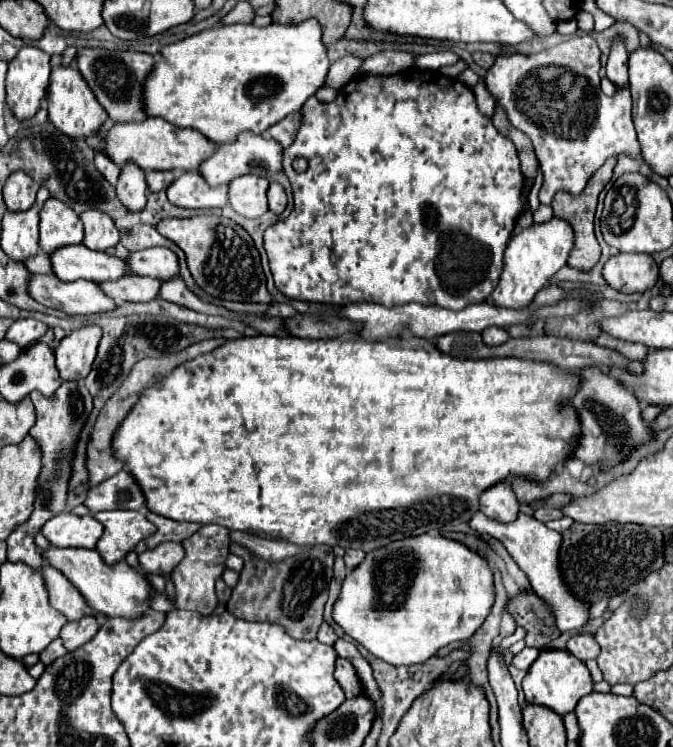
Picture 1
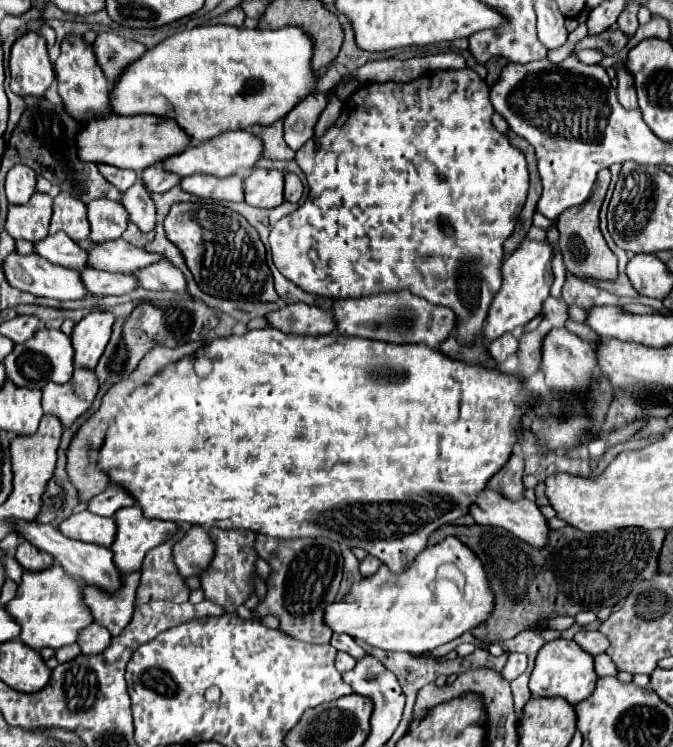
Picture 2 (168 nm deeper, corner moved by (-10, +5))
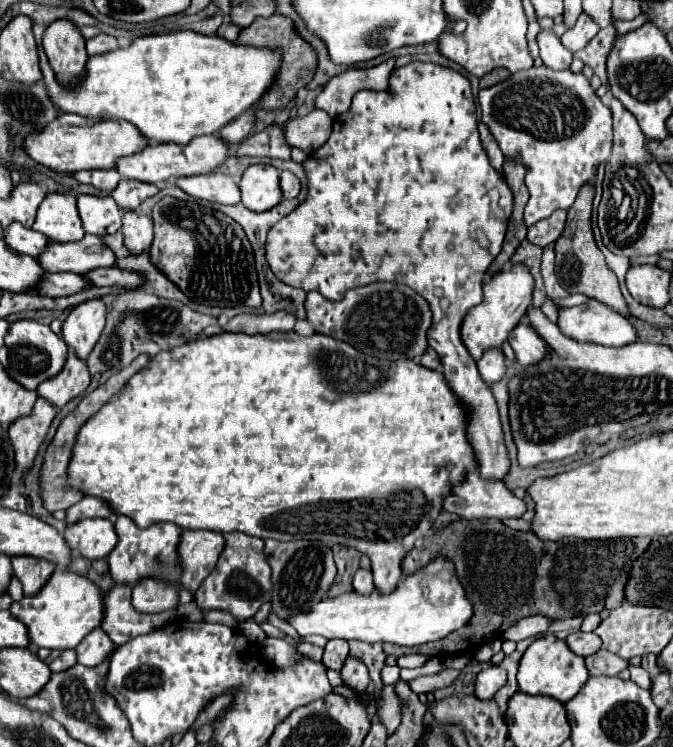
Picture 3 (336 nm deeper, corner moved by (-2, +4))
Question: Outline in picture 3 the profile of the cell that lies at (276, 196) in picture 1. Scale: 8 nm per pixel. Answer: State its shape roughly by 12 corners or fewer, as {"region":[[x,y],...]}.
{"region":[[281,172],[283,198],[297,198],[301,184],[293,172]]}

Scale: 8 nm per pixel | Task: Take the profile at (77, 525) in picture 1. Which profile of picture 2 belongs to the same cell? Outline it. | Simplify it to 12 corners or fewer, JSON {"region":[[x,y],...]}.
{"region":[[75,513],[59,525],[71,539],[111,547],[111,517]]}

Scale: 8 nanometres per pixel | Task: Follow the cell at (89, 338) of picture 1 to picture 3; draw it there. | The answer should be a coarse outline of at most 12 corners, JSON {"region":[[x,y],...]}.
{"region":[[103,300],[71,310],[63,340],[81,360],[97,344],[105,326]]}

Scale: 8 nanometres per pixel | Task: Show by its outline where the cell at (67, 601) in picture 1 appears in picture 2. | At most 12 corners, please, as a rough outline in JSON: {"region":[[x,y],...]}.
{"region":[[141,571],[113,595],[83,585],[93,621],[115,637],[131,621]]}

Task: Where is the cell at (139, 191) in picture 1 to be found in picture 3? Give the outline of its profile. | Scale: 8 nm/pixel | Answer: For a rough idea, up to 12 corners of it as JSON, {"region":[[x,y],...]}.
{"region":[[125,212],[121,232],[129,254],[149,252],[153,222]]}

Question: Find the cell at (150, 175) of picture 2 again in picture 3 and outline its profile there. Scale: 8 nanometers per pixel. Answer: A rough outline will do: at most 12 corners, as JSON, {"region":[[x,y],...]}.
{"region":[[121,180],[115,202],[121,210],[135,210],[159,192],[153,184]]}

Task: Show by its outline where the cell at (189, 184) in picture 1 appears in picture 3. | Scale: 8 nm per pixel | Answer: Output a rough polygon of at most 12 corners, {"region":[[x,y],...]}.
{"region":[[231,176],[179,178],[189,196],[239,204],[239,186]]}

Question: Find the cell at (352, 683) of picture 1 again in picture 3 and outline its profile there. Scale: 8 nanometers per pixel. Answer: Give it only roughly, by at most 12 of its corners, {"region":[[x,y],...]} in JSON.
{"region":[[347,640],[325,644],[325,668],[341,670],[347,656]]}

